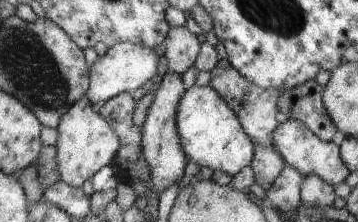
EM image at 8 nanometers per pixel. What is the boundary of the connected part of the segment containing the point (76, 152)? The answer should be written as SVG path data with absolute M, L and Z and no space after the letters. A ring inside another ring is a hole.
M86 94L72 104L70 110L63 115L62 121L57 129L57 157L56 165L60 181L72 187L82 187L86 180L92 177L109 165L112 159L118 154L122 146L119 135L116 135L115 128L108 123L108 120L100 115L95 106L88 101Z

